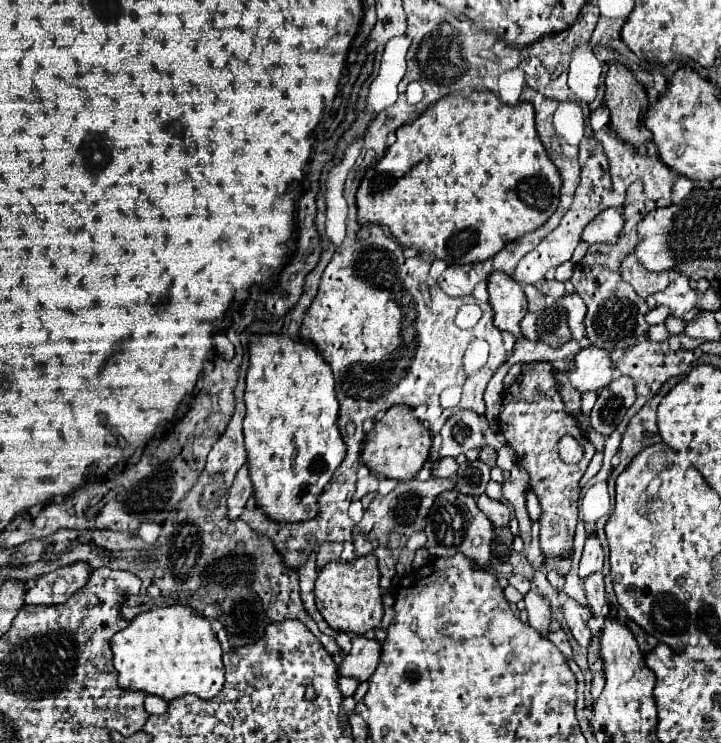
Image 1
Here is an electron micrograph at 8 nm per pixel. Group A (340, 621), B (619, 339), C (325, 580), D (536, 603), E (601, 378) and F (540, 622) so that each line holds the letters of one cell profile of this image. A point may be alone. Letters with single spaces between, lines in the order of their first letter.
A C
B
D F
E

